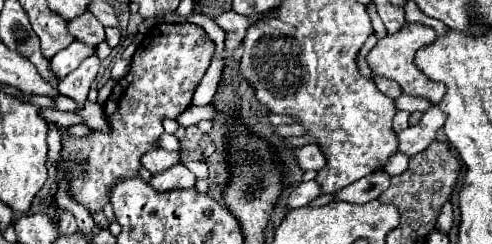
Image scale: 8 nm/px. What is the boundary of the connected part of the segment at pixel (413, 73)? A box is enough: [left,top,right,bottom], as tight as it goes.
[368,24,444,104]

